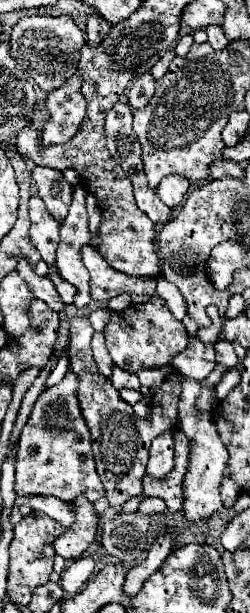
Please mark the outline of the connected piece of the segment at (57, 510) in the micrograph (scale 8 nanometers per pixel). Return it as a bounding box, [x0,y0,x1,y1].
[16,496,74,526]

